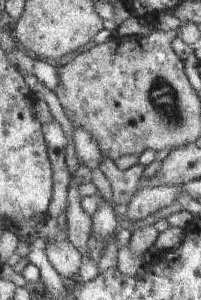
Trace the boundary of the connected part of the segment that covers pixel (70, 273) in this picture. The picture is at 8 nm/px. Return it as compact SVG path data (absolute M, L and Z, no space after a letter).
M66 236L47 244L46 249L52 266L63 278L77 278L83 265L81 250Z

